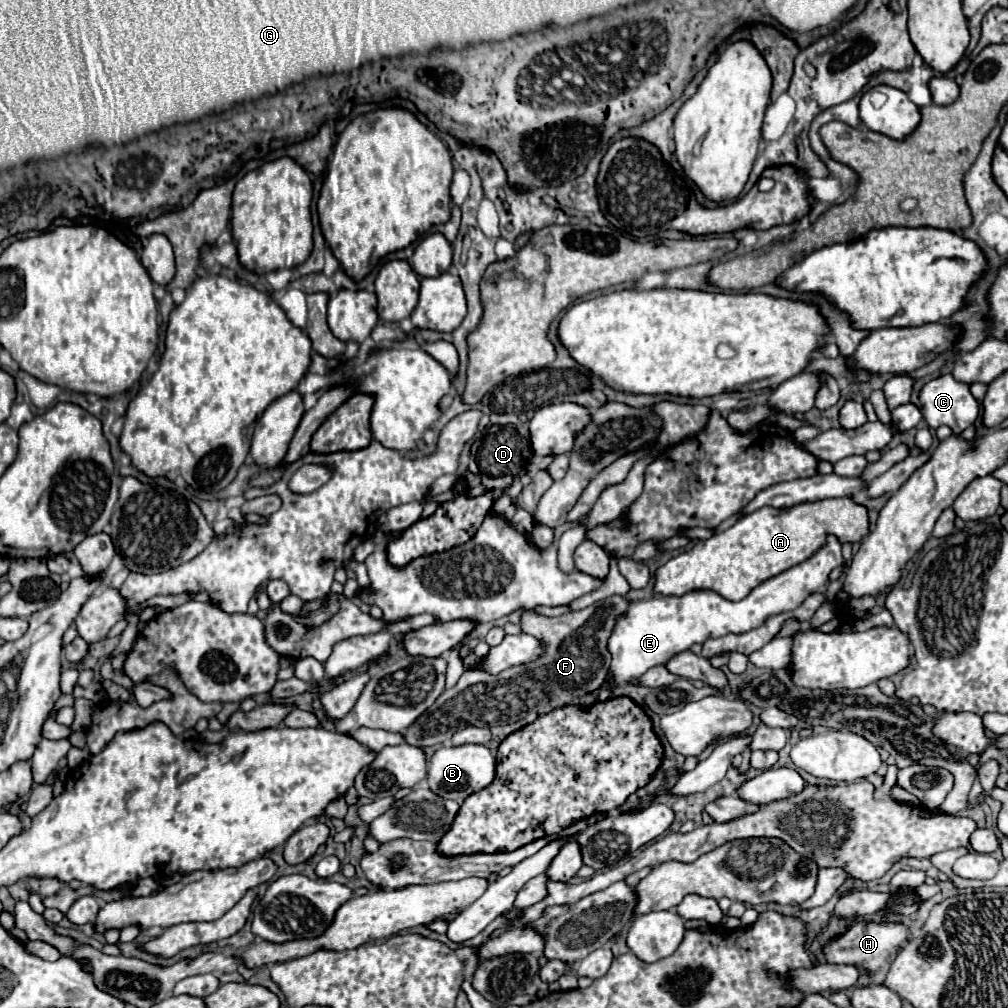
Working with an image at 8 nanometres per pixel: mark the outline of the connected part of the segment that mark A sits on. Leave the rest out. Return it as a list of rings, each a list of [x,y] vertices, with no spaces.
[[[853,498],[805,502],[787,510],[765,506],[763,510],[739,518],[725,532],[707,540],[697,540],[689,550],[659,566],[655,570],[653,592],[661,596],[683,596],[693,590],[713,590],[727,600],[741,600],[761,582],[815,554],[815,550],[823,546],[827,534],[835,534],[841,542],[865,538],[869,534],[867,510]]]

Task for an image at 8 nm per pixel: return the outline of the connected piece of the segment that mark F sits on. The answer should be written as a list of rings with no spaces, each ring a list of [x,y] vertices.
[[[609,596],[593,606],[577,612],[567,612],[561,616],[543,616],[535,610],[523,610],[519,618],[519,626],[527,634],[535,634],[537,638],[547,638],[551,642],[551,650],[533,662],[531,666],[515,666],[505,670],[503,674],[491,678],[491,674],[483,674],[483,670],[465,670],[459,682],[445,690],[431,708],[427,708],[405,732],[403,738],[411,746],[435,746],[449,742],[455,730],[463,726],[497,726],[497,724],[513,724],[521,718],[533,722],[537,716],[547,714],[555,708],[567,704],[579,704],[579,694],[583,690],[595,690],[595,686],[603,684],[607,678],[607,634],[611,634],[611,626],[615,624],[615,614],[627,606],[623,596]]]

